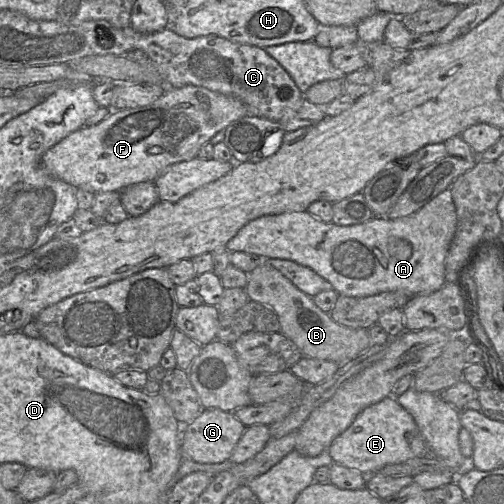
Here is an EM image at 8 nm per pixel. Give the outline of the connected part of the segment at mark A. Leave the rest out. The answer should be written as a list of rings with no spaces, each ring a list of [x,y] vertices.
[[[448,188],[409,216],[397,219],[374,216],[365,223],[351,226],[325,223],[308,211],[261,216],[243,226],[228,241],[226,248],[229,252],[246,252],[263,259],[291,260],[309,267],[330,282],[339,295],[366,297],[382,292],[403,291],[415,296],[435,292],[446,283],[446,256],[456,228],[456,208]]]

